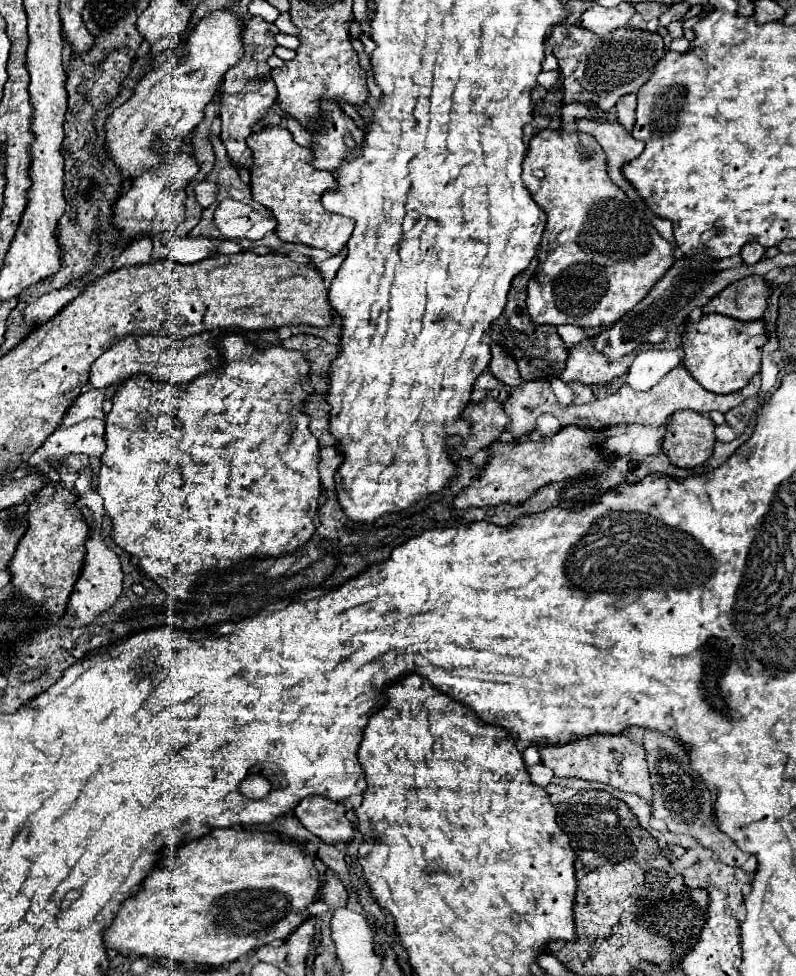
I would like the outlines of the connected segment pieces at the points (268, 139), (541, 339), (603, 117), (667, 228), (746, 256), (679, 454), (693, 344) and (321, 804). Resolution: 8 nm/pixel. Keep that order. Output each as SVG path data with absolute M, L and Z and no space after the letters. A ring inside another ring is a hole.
M266 125L262 131L252 133L248 137L248 147L252 151L252 167L250 167L250 189L252 189L252 197L254 197L254 201L266 205L272 211L272 215L276 217L276 221L278 221L276 235L282 241L304 243L304 245L310 245L310 247L316 247L316 249L324 249L324 251L330 251L332 255L336 255L346 245L346 241L350 239L355 221L342 215L336 215L336 213L330 213L330 211L324 211L324 207L320 203L322 193L328 191L330 187L334 187L332 173L330 171L314 169L310 165L312 151L306 149L306 147L300 147L292 139L292 133L286 127L282 127L282 125L274 125L274 127L272 125Z
M532 263L528 271L516 275L516 279L512 281L512 289L508 293L508 303L506 303L502 315L492 325L492 341L498 343L518 363L518 369L520 369L520 375L524 381L540 379L540 375L548 375L548 373L558 375L564 367L564 359L568 357L568 351L566 351L564 341L560 339L556 327L554 325L538 327L536 323L532 323L532 319L526 311L526 285L528 285L530 277L534 275L534 271L536 271L536 267Z
M588 101L584 105L590 109L590 115L576 119L576 127L598 139L598 143L606 151L606 163L608 163L610 179L620 189L624 189L632 199L640 201L640 197L632 191L632 185L620 173L620 167L628 159L634 159L636 155L640 155L644 151L644 143L634 139L618 121L608 121L608 113L600 111L600 107L596 103Z
M653 217L650 221L652 225L656 227L656 231L658 231L664 239L668 239L668 243L672 243L672 245L676 247L676 241L674 241L674 235L672 235L672 221L660 219L660 217Z
M746 243L744 247L742 247L742 253L740 253L740 257L742 257L742 261L746 263L746 265L754 265L754 263L758 263L762 257L764 257L764 247L760 247L758 243Z
M676 411L666 423L662 451L676 467L698 467L714 449L714 421L696 411Z
M702 315L700 321L688 321L682 337L682 367L712 393L734 393L748 385L748 381L760 371L760 351L768 341L764 321L744 323L726 315Z
M304 797L294 807L294 815L308 831L318 835L324 843L348 843L354 837L354 827L352 821L346 817L344 805L326 797Z

